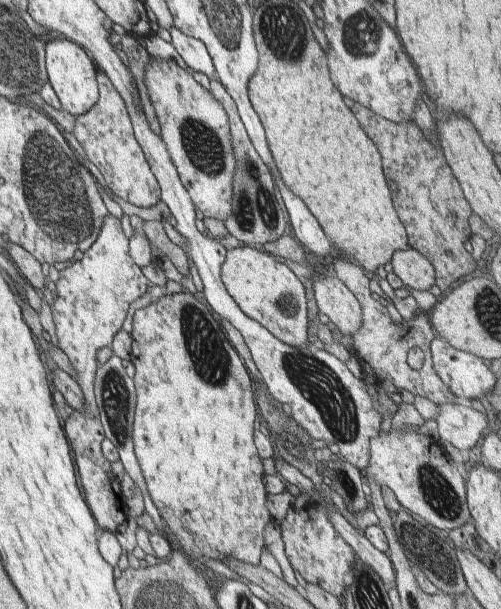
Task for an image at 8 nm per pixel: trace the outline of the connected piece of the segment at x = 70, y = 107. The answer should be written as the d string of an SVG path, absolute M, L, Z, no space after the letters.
M47 38L45 44L48 81L60 99L62 109L75 116L89 111L99 97L97 65L93 64L82 46L67 38Z

